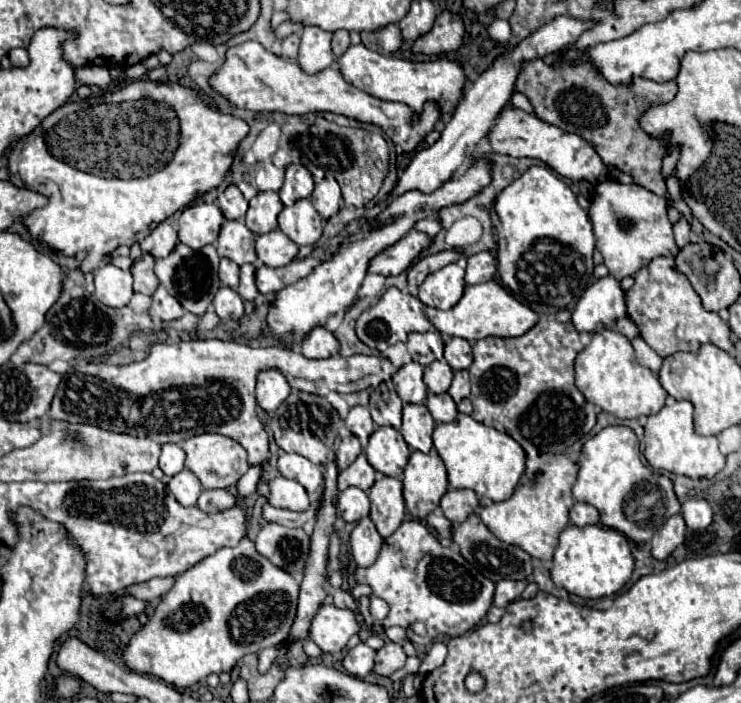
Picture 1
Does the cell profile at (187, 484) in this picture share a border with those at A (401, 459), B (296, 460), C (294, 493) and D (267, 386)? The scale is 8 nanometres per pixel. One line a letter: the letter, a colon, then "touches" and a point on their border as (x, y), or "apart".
A: apart
B: apart
C: apart
D: apart

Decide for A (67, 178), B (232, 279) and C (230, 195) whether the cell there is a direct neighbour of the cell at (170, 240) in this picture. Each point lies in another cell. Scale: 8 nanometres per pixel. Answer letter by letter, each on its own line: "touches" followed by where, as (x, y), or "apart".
A: touches (150, 231)
B: apart
C: apart

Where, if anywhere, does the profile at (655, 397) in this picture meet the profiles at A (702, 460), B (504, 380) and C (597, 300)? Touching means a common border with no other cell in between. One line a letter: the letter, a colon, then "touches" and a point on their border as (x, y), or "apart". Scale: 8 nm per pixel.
A: touches (654, 413)
B: touches (576, 385)
C: touches (603, 330)

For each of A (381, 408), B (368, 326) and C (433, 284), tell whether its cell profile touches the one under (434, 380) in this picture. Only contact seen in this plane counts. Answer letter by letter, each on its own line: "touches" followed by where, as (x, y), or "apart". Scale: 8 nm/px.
A: apart
B: apart
C: apart

